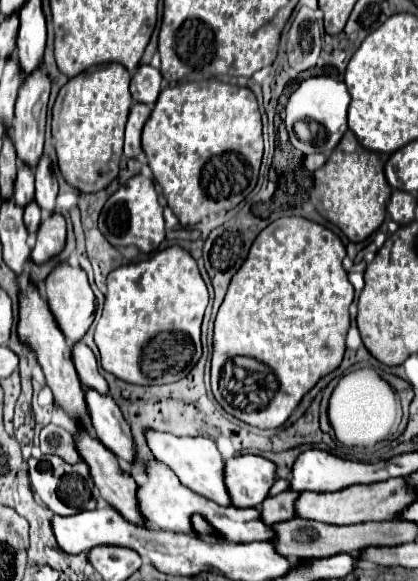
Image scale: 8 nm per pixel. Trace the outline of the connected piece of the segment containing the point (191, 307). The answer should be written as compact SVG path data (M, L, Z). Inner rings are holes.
M173 245L155 257L117 267L107 277L103 315L95 329L101 367L135 385L163 385L189 375L201 357L201 321L209 301L197 261Z

